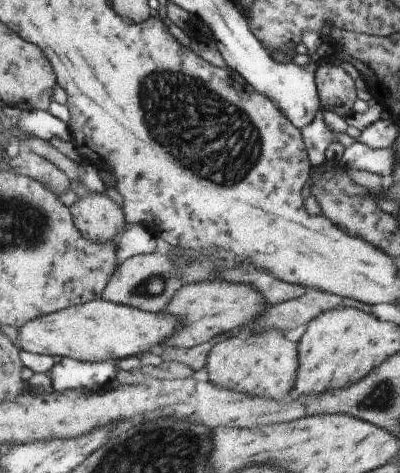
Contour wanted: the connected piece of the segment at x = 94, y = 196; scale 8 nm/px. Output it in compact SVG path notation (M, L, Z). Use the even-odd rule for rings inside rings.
M89 191L86 198L71 206L78 228L92 242L115 242L128 228L125 211L106 194Z

